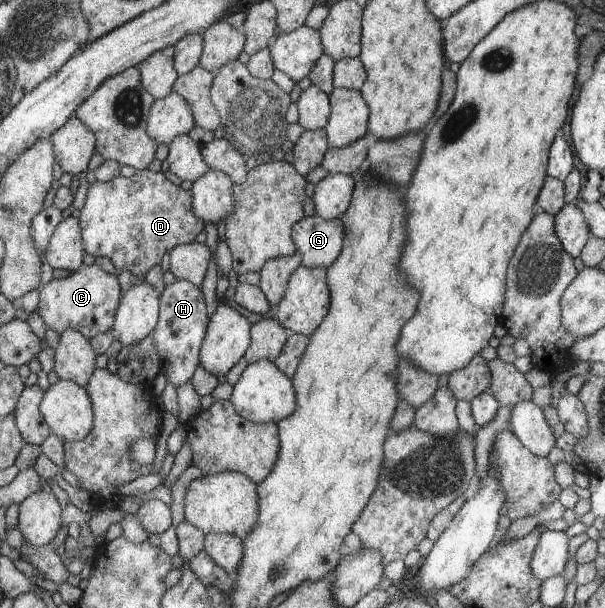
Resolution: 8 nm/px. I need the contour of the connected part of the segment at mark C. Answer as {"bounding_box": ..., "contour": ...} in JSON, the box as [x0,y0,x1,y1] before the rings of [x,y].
{"bounding_box":[37,265,120,339],"contour":[[[99,265],[82,266],[82,270],[71,273],[68,278],[53,277],[39,289],[40,301],[37,312],[46,326],[62,334],[64,330],[79,330],[87,339],[106,333],[116,324],[116,312],[120,304],[120,282],[116,276],[104,272]]]}

